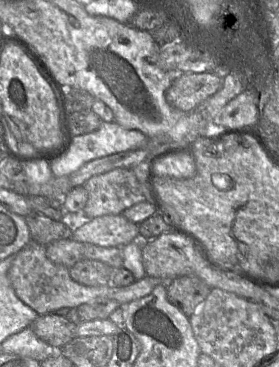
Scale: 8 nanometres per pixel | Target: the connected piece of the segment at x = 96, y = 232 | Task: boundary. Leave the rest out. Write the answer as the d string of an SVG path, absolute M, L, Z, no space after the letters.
M82 214L80 221L74 225L72 239L103 247L124 247L139 239L139 224L128 220L123 214L93 219Z

